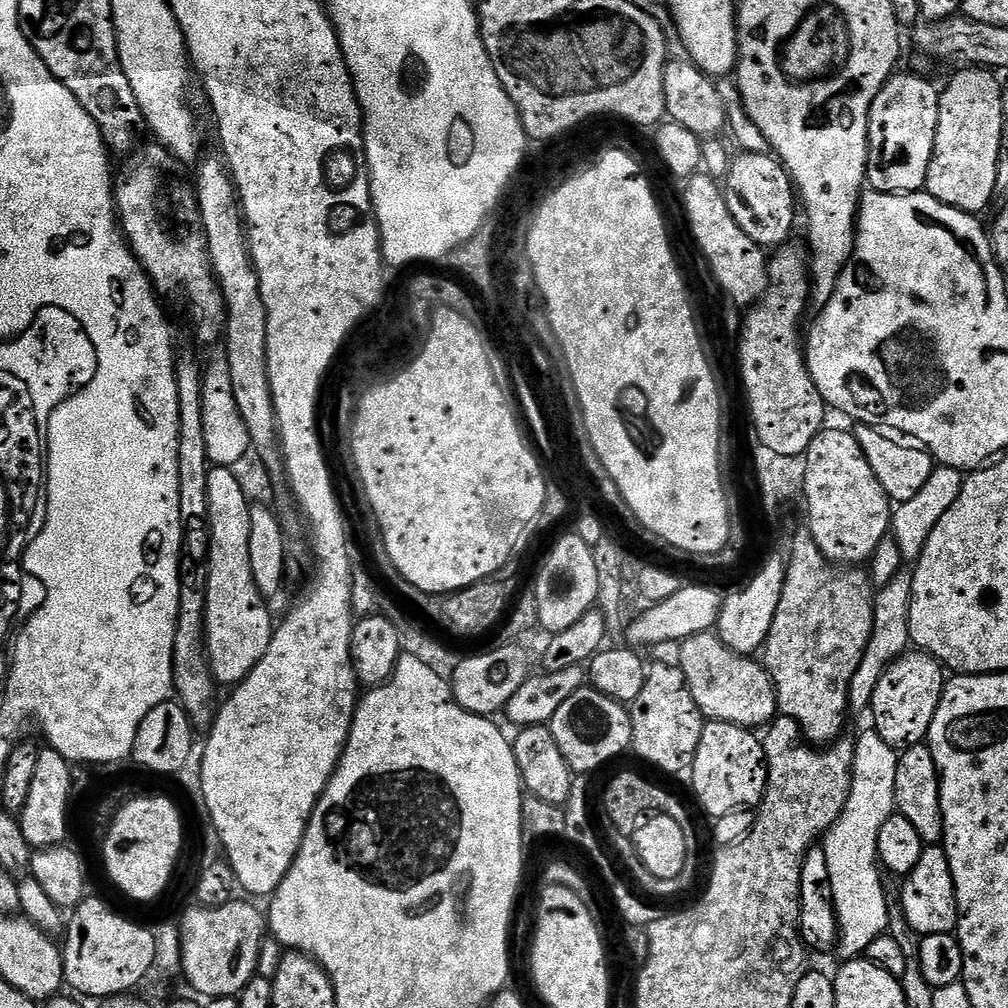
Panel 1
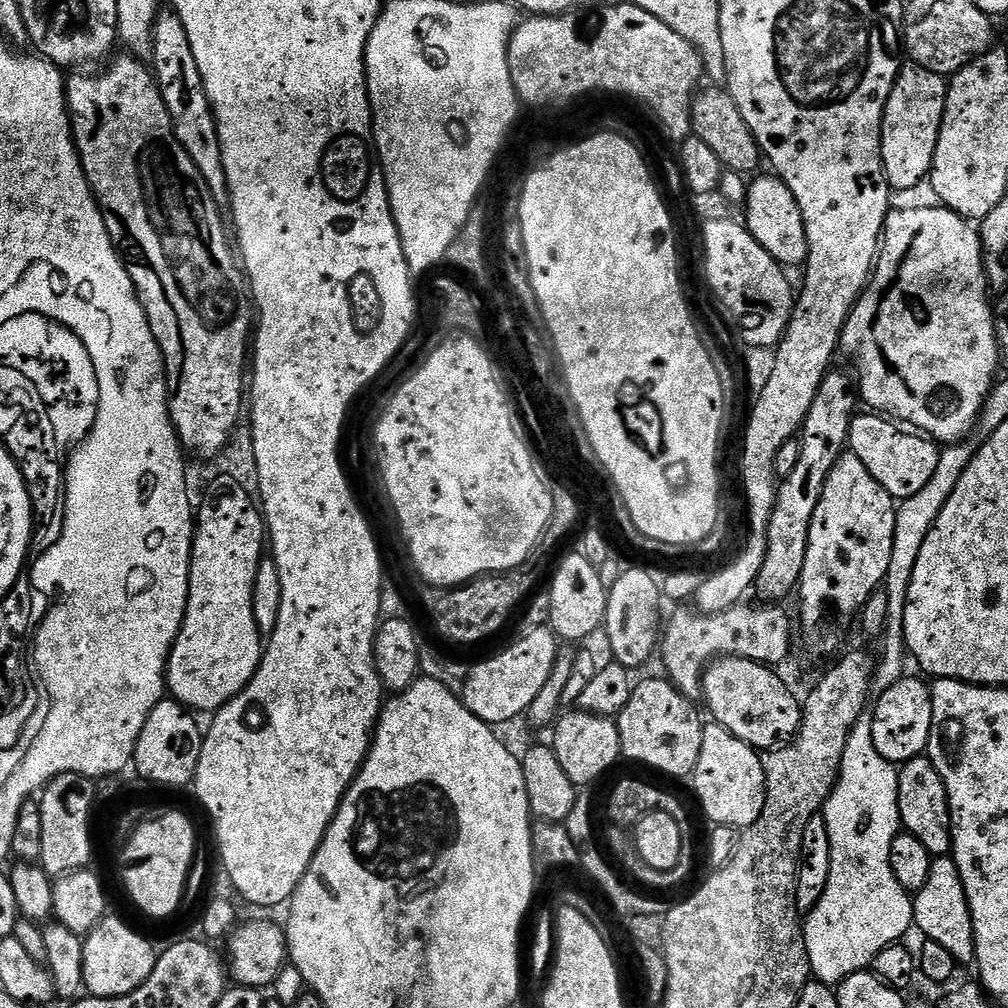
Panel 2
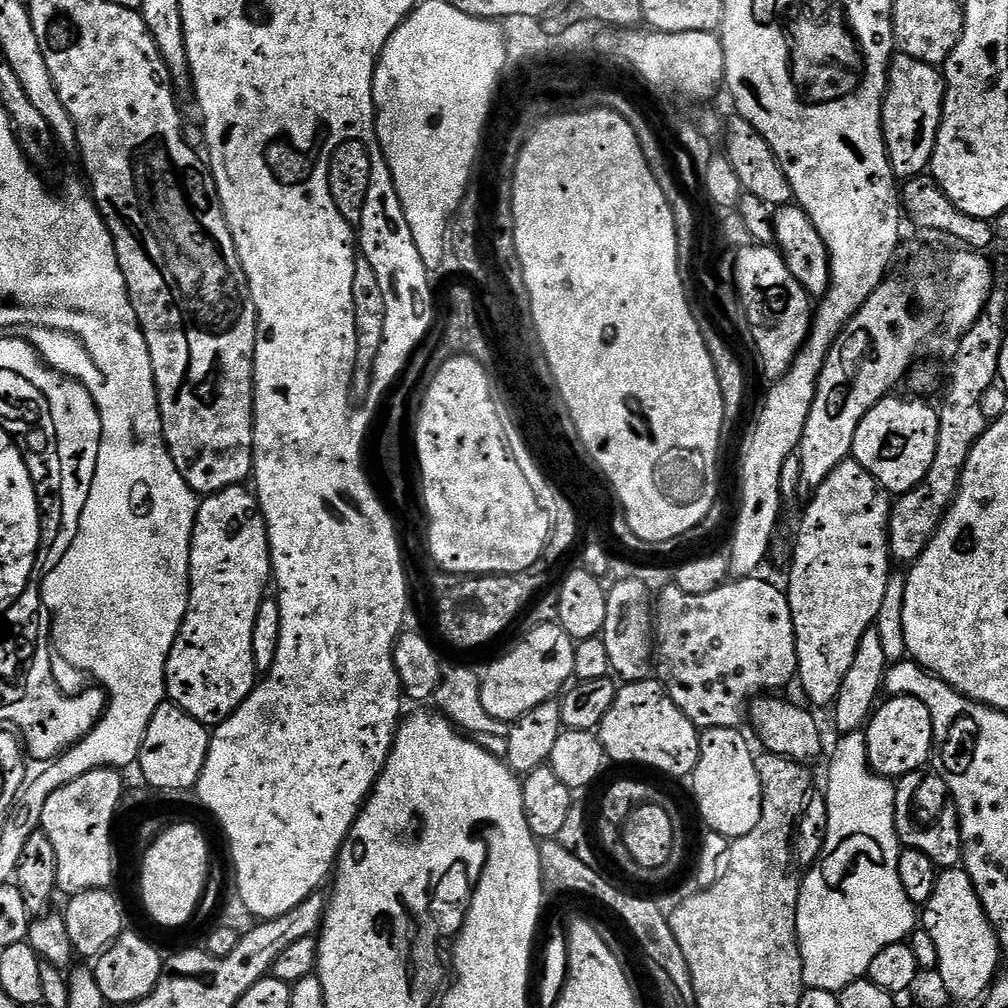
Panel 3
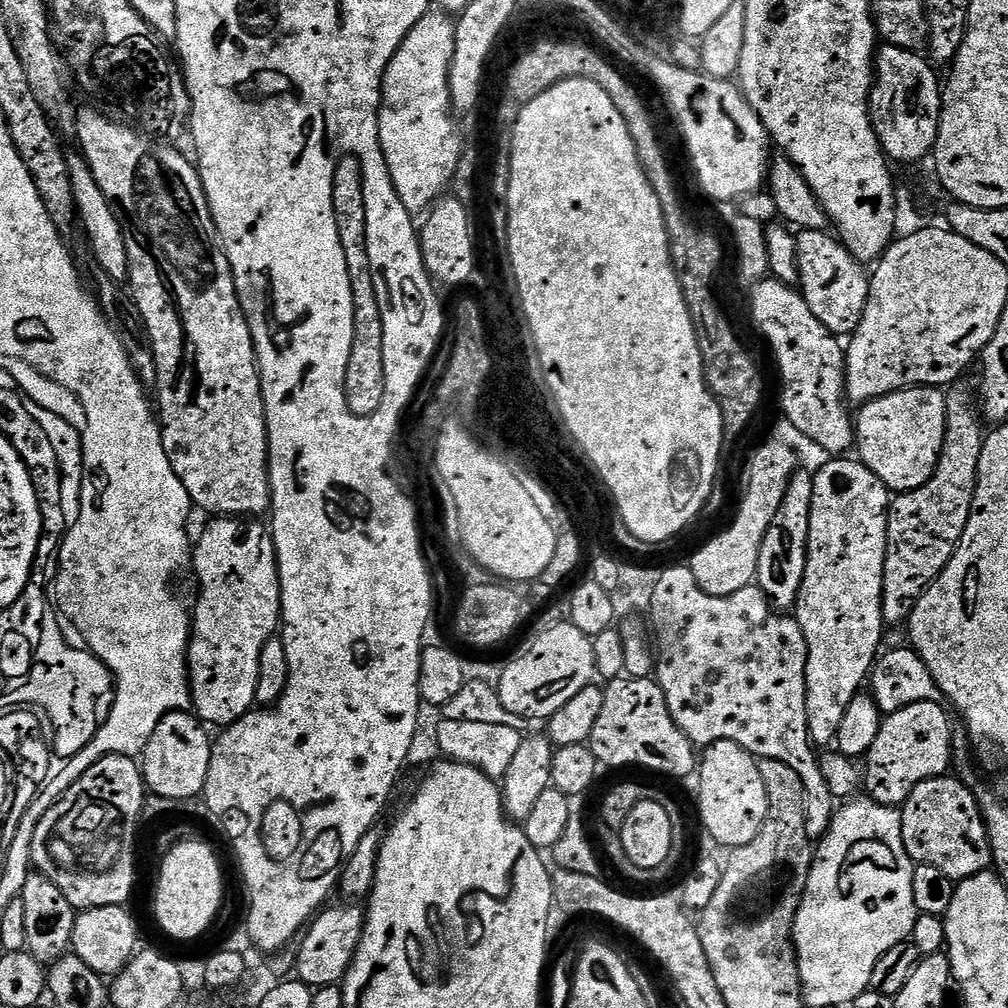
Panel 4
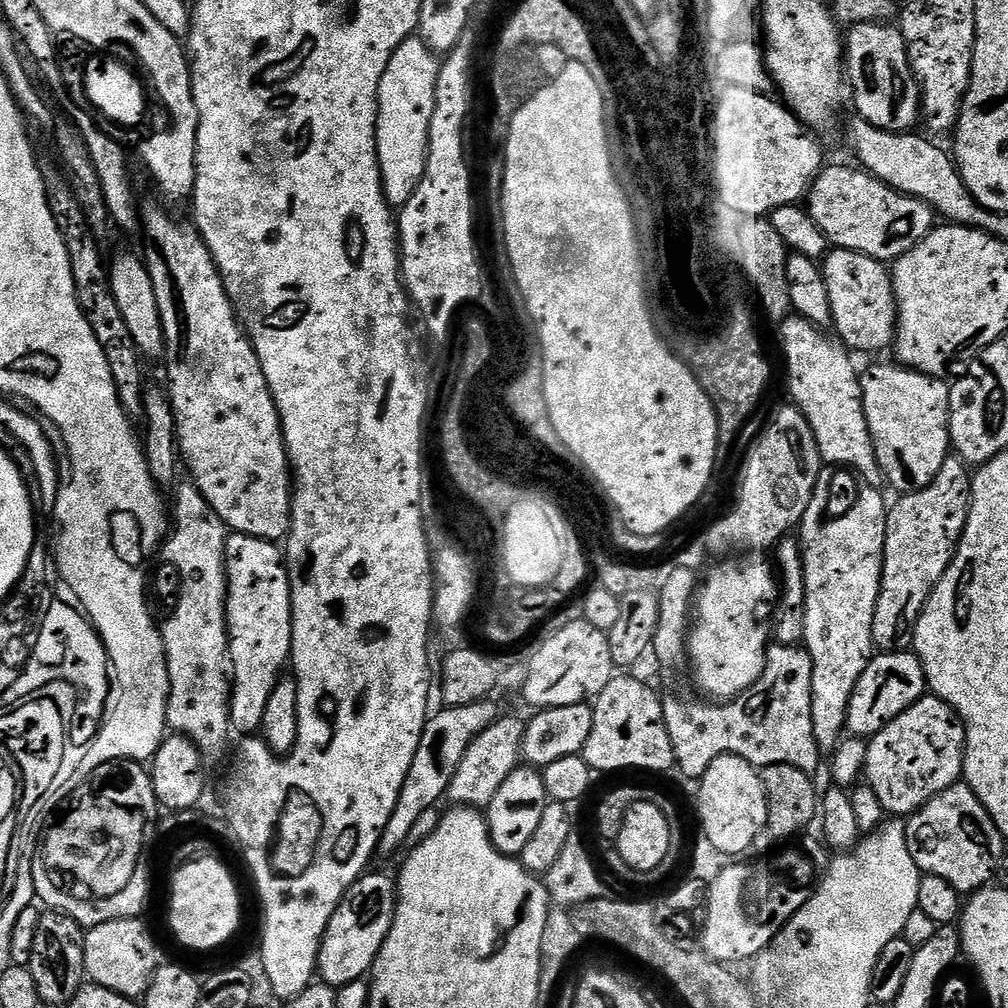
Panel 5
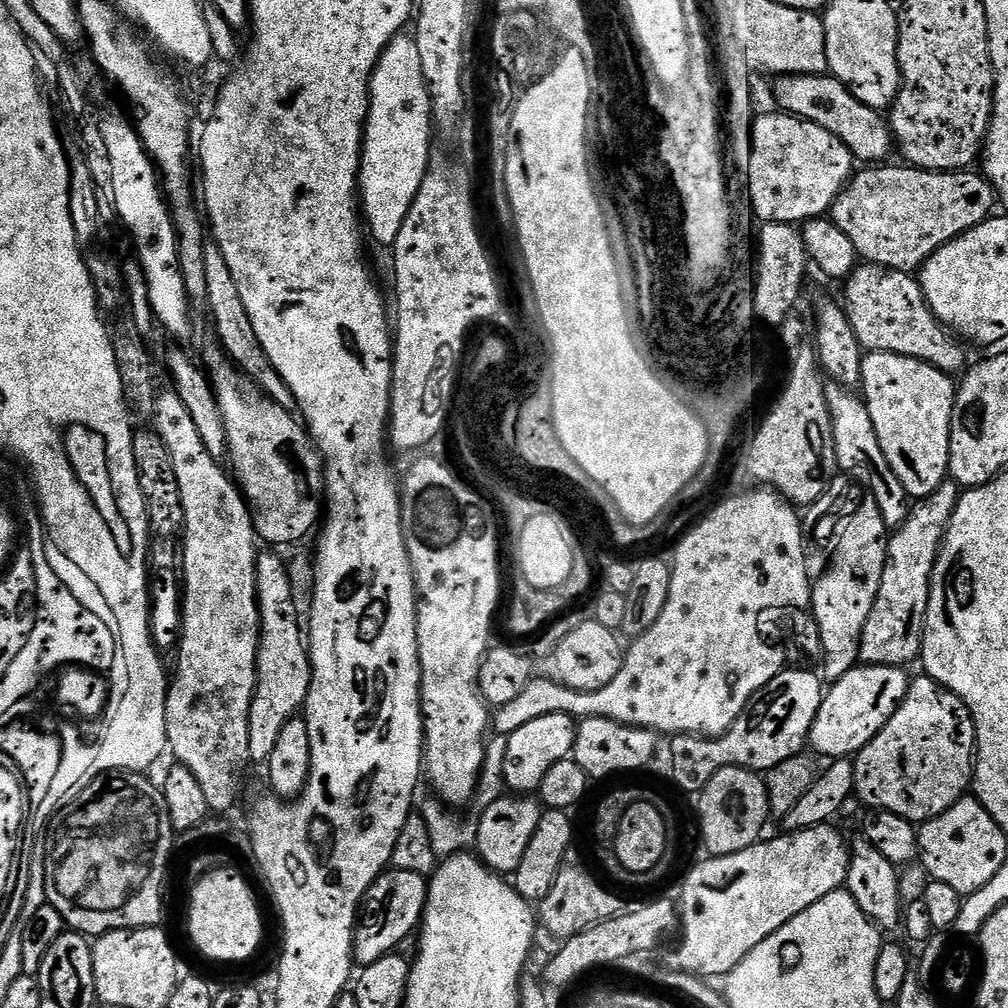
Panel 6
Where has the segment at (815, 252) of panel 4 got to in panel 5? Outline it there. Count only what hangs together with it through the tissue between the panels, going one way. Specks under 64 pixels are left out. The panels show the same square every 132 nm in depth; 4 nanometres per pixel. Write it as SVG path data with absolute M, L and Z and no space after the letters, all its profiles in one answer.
M832 248L823 257L822 271L830 296L832 328L840 343L853 353L885 351L896 335L896 299L889 265L854 250Z

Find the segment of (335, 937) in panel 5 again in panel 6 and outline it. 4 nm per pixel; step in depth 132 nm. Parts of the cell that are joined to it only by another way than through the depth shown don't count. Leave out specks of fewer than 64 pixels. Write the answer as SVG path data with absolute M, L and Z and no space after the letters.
M392 868L385 870L368 887L364 902L360 905L356 933L352 939L352 955L357 965L378 962L378 958L391 956L408 935L415 933L424 917L428 901L428 880L410 870Z

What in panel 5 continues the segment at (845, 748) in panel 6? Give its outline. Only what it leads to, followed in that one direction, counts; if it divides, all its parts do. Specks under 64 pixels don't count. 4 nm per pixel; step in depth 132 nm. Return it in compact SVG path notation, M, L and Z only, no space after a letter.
M915 651L873 655L862 678L858 678L858 686L854 686L854 694L848 703L847 731L856 738L876 736L890 721L898 718L898 714L914 706L914 702L918 702L925 692L922 662L916 656Z

